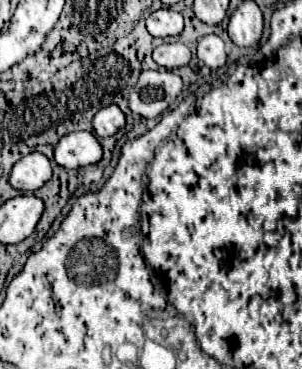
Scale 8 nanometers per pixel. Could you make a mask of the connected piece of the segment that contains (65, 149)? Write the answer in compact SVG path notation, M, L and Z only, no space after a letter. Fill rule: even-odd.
M73 131L57 141L53 155L57 165L67 169L77 169L97 163L103 157L103 149L93 133Z

